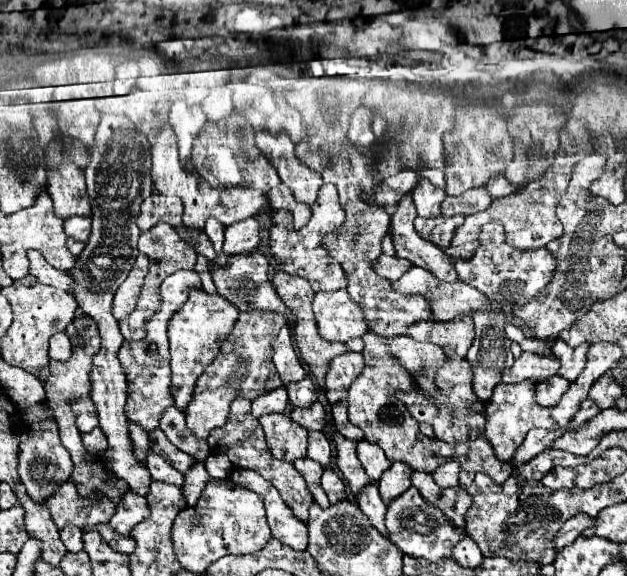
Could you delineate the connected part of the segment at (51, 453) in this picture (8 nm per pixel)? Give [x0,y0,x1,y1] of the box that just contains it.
[19,422,73,502]

